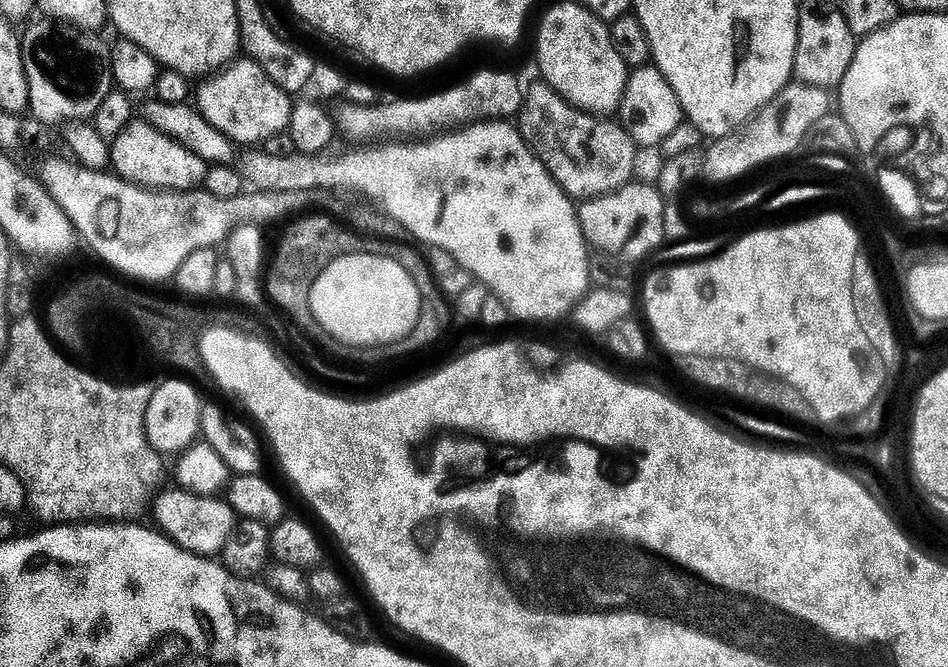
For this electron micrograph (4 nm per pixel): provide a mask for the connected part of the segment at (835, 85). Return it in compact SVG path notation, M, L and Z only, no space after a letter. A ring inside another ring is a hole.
M835 7L820 8L801 15L800 42L796 51L795 79L801 84L829 90L839 89L856 57L858 37L850 30L844 15Z

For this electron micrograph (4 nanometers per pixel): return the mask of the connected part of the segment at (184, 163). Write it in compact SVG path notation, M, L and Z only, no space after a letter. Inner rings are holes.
M143 118L133 119L132 124L118 138L111 141L112 163L115 175L135 184L137 188L163 190L165 193L190 192L199 189L204 175L209 170L202 158L182 147L177 140L170 138Z

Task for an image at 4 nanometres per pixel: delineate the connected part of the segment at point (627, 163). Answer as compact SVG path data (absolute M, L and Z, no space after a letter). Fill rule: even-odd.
M537 82L530 88L530 97L518 117L518 127L524 141L531 146L532 153L546 166L546 170L556 179L559 188L573 201L583 202L616 192L619 188L633 183L636 176L638 146L624 127L616 122L611 124L610 121L611 119L594 116L591 112L575 108L564 101L553 88L543 82Z

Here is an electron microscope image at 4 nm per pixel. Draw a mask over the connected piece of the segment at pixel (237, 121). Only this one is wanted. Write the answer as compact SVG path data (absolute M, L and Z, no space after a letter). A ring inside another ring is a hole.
M237 59L227 68L205 79L198 88L198 111L222 134L226 134L237 145L263 145L274 134L285 131L290 122L294 104L288 93L281 90L254 61Z

